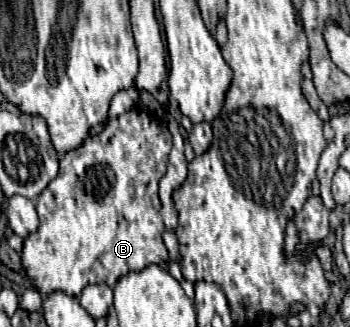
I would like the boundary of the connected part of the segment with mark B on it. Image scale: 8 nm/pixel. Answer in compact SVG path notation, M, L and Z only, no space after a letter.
M129 110L111 120L101 134L67 152L59 160L57 178L49 182L47 190L43 190L37 200L37 214L41 220L39 228L25 238L21 254L23 268L41 294L61 290L79 296L87 284L115 286L115 282L131 270L137 272L145 266L167 262L169 256L161 238L163 220L159 214L161 204L157 184L165 174L171 144L173 138L163 120L153 118L147 110Z

